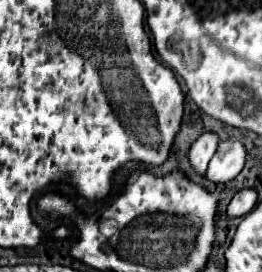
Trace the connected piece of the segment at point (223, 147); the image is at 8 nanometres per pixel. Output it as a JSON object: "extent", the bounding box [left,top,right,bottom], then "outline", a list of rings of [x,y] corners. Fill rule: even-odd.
{"extent":[206,142,246,184],"outline":[[[220,142],[206,172],[208,182],[226,184],[234,180],[244,168],[244,160],[246,160],[246,150],[240,142]]]}

